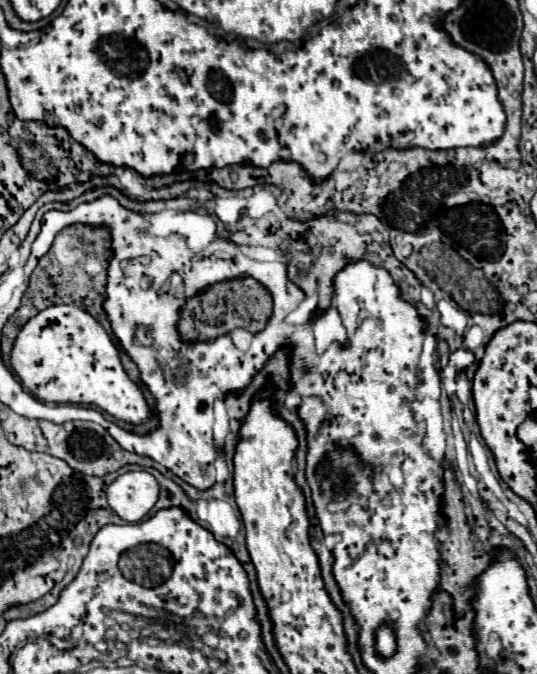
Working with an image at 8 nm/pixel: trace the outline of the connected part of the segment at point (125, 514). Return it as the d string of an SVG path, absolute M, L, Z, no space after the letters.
M127 471L107 487L109 507L129 523L141 521L157 503L159 485L147 471Z

